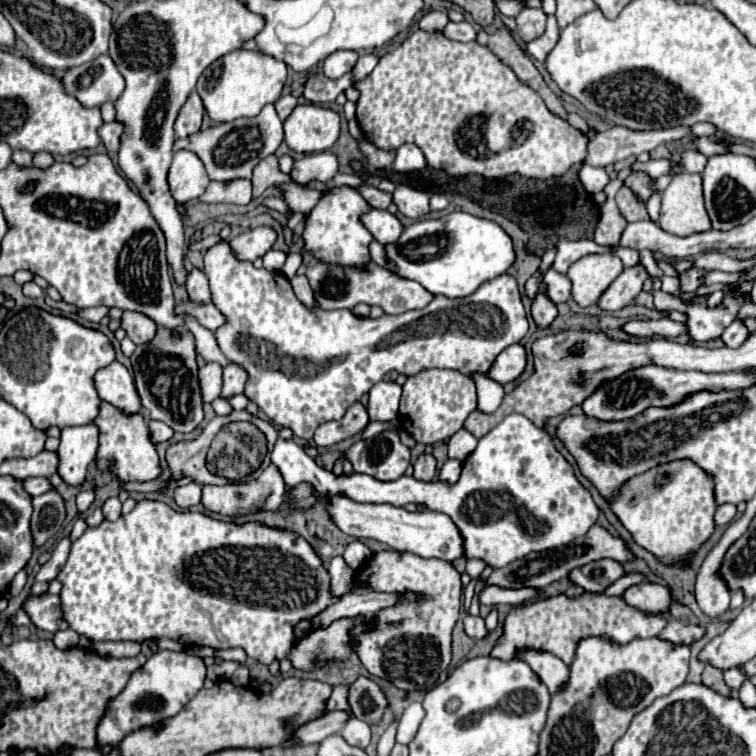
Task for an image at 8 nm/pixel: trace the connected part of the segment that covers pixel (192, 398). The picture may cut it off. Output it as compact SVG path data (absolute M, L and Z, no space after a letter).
M158 326L156 336L136 348L130 356L134 380L138 394L142 398L142 406L152 420L160 420L168 424L174 432L192 432L204 418L204 400L200 396L200 380L198 380L198 362L196 362L196 346L192 344L192 336L172 336L168 328Z

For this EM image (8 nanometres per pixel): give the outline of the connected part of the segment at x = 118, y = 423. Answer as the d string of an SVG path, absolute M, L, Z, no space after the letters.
M102 402L96 424L100 428L100 448L98 448L98 466L100 468L106 468L108 460L114 458L116 460L116 474L122 482L130 482L130 480L150 482L162 474L158 452L154 448L154 444L150 442L148 426L140 414L126 416L118 408L114 408L112 404Z

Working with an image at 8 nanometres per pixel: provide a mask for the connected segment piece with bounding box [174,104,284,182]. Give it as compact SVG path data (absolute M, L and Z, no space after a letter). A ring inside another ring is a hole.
M268 104L262 108L262 112L254 118L238 118L234 122L218 124L216 128L200 130L198 134L180 138L174 142L174 152L178 150L190 150L198 154L198 158L204 162L210 180L234 180L234 178L252 178L254 166L276 152L276 148L284 140L282 122L274 110L274 104ZM226 140L226 148L222 146Z

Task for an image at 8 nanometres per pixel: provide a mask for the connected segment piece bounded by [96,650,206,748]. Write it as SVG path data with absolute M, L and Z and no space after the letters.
M160 650L152 654L142 668L138 668L128 684L124 686L124 692L116 696L116 700L108 702L108 708L104 710L104 720L100 720L96 728L96 748L104 746L116 746L128 732L136 732L140 728L148 728L160 720L176 716L192 696L204 686L206 680L206 666L204 660L198 656L190 656L184 652L170 652Z

